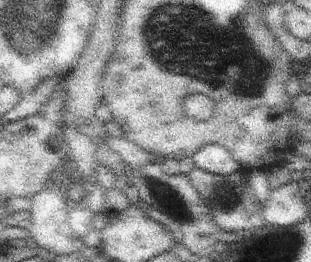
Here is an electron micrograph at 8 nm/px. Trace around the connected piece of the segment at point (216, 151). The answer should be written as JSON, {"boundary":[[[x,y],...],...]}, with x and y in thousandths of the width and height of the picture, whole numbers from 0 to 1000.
{"boundary":[[[678,546],[630,580],[617,611],[630,637],[688,660],[691,668],[733,668],[772,649],[772,622],[752,595],[707,550]]]}

